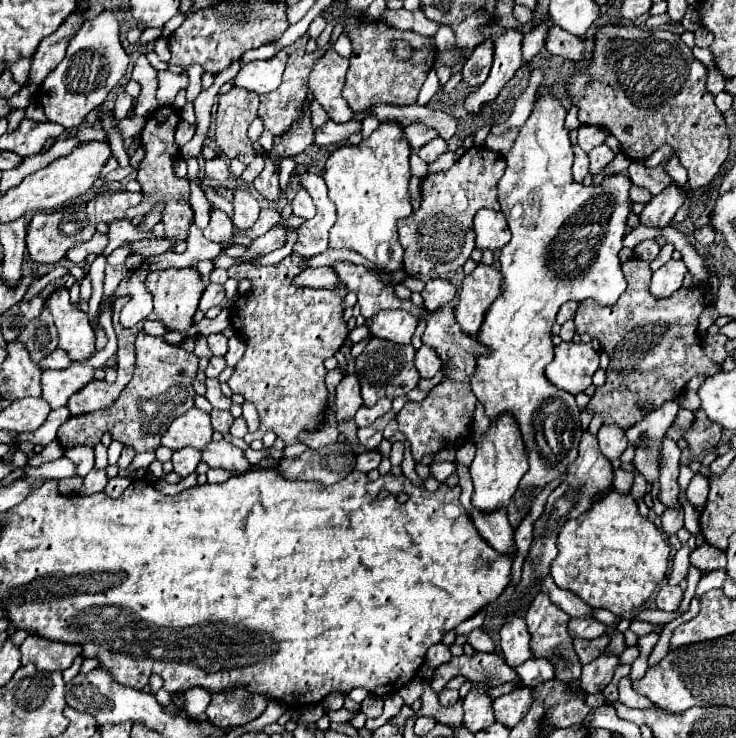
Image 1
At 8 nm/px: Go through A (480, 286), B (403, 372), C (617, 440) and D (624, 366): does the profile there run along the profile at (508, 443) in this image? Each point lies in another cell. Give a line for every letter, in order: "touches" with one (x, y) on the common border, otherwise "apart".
A: apart
B: apart
C: apart
D: apart

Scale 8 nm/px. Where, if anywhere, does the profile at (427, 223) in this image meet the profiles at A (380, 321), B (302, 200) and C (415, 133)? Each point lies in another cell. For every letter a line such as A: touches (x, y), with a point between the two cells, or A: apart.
A: apart
B: apart
C: apart

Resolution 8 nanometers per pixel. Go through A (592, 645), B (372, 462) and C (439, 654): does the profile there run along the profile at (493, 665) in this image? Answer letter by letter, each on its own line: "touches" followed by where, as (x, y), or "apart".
A: apart
B: apart
C: touches (444, 661)

